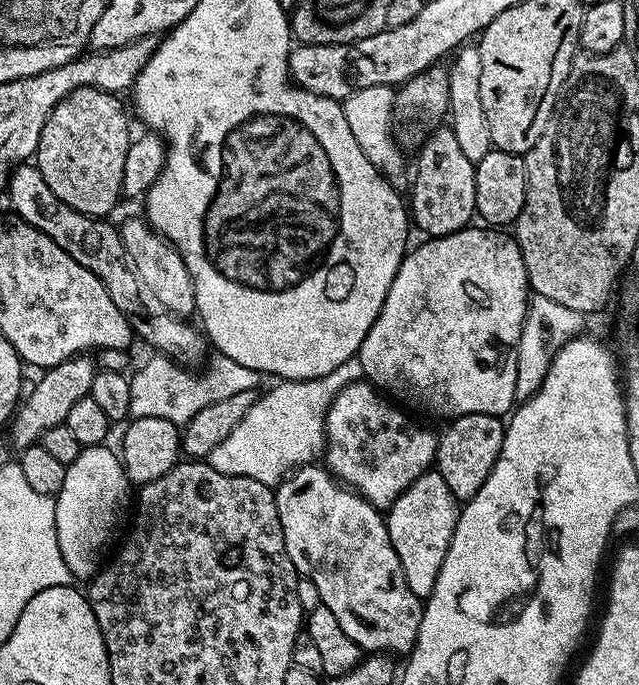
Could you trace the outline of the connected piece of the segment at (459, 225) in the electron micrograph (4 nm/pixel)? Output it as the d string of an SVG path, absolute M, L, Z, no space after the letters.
M451 127L437 128L418 150L417 156L418 166L416 168L415 165L410 184L412 198L408 200L413 225L433 239L449 236L467 227L476 211L476 167L458 147L458 138L454 138Z

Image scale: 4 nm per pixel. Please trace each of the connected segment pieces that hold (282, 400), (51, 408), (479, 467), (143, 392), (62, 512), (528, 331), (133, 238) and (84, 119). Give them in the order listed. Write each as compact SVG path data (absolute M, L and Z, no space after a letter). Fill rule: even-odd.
M359 359L342 362L338 370L322 374L313 380L286 380L276 382L265 396L261 395L250 406L250 414L226 434L223 442L214 446L206 458L207 464L222 474L254 478L258 482L275 486L294 468L310 464L323 457L326 447L324 427L326 414L334 398L348 384L355 384L364 376Z
M81 354L71 356L69 360L62 361L58 366L47 369L44 376L32 389L27 389L26 399L17 407L10 420L10 443L13 449L23 450L29 448L31 444L41 441L46 434L46 430L53 429L64 422L66 414L81 398L89 396L91 383L98 371L91 355Z
M473 412L455 417L449 424L452 425L444 433L439 433L434 468L442 474L446 486L450 486L450 494L454 494L457 501L467 502L482 490L482 482L490 478L490 470L494 470L494 462L498 462L502 450L506 424L499 416Z
M156 354L153 357L129 379L129 415L133 419L140 417L164 418L177 426L183 426L211 402L222 401L224 398L230 398L231 395L242 393L244 390L254 390L259 380L262 380L258 372L221 355L202 374L196 375L192 373L195 371L175 363L166 356Z
M95 444L93 448L81 447L78 458L66 466L66 478L62 478L62 490L55 496L56 502L56 533L58 534L58 546L62 550L62 562L70 570L70 574L77 581L91 581L92 577L100 571L102 561L105 559L104 551L124 516L124 511L129 511L130 496L128 500L128 488L130 481L121 457L111 452L104 444Z
M533 295L530 300L528 316L522 326L520 340L516 344L516 399L523 402L540 389L546 378L548 368L556 357L556 352L564 344L576 339L585 331L585 317L579 312L562 306L559 302L550 302L550 298Z
M132 216L129 220L119 221L118 231L125 257L139 276L140 283L144 285L148 295L172 315L191 317L196 312L196 295L190 270L186 270L186 262L182 262L182 254L178 254L176 247L169 240L165 240L147 219L140 217L139 220L138 217Z
M76 88L51 112L36 147L34 163L54 196L88 216L107 217L123 193L122 173L132 133L121 100L112 92Z

